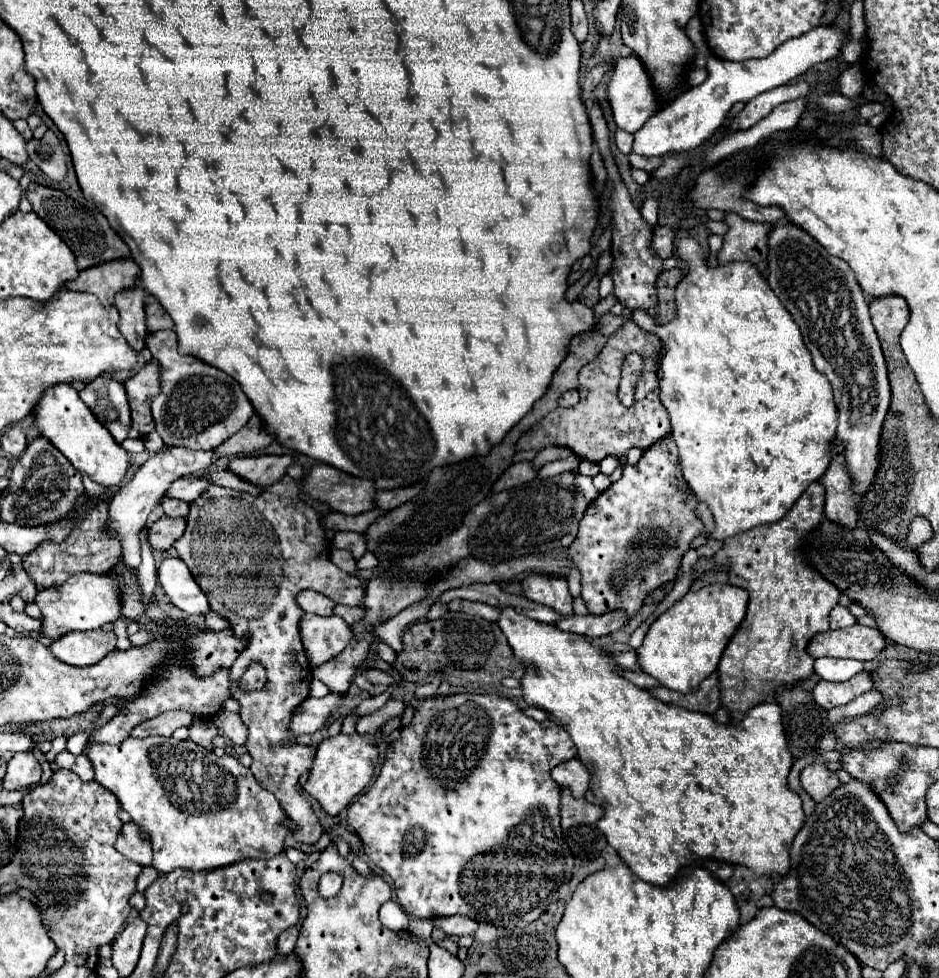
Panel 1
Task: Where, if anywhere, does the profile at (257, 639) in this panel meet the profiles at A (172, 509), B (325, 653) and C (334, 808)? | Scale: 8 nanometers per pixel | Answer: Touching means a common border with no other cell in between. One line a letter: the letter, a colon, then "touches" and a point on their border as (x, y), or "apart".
A: touches (188, 511)
B: touches (302, 643)
C: touches (312, 760)

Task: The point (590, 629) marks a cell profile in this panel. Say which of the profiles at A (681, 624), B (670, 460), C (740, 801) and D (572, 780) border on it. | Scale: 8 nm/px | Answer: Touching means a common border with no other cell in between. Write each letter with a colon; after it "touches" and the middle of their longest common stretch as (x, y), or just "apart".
A: apart
B: touches (608, 612)
C: touches (569, 632)
D: apart

